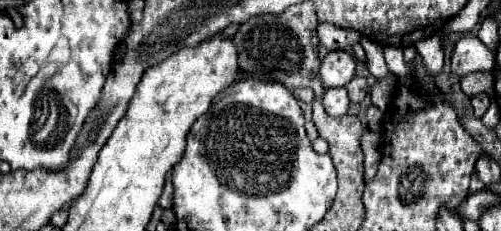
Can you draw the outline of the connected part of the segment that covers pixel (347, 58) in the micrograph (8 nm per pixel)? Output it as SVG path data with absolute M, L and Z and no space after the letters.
M343 50L329 52L321 62L321 80L327 88L345 86L355 74L355 58Z

